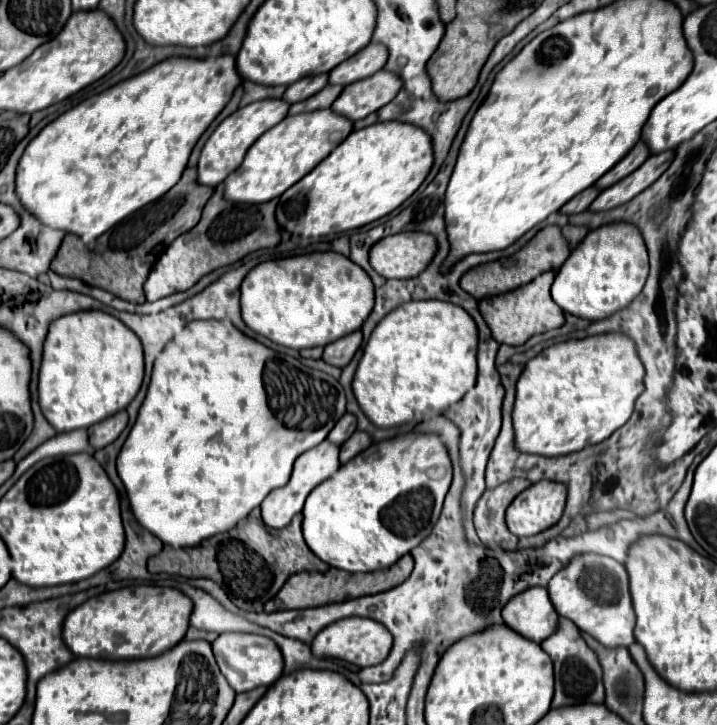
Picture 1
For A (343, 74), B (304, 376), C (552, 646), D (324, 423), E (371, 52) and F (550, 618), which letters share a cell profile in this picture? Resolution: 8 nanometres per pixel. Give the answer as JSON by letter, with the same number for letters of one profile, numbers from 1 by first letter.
{"A":1,"B":2,"C":3,"D":2,"E":1,"F":4}

